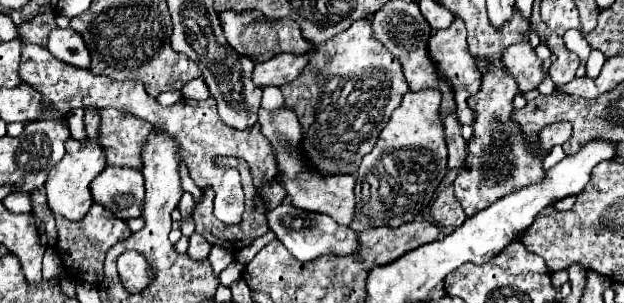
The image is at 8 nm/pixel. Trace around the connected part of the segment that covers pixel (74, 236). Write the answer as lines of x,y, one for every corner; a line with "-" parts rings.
94,204
88,210
88,214
80,220
80,224
78,222
70,222
70,220
58,216
56,218
56,228
58,228
56,252
58,252
60,260
62,260
62,266
66,268
68,276
72,276
78,282
88,282
88,284
98,284
102,280
102,266
104,266
106,252
116,242
126,240
130,236
130,230
128,230
126,222
120,220
120,218
116,218
112,212
108,212
100,204

